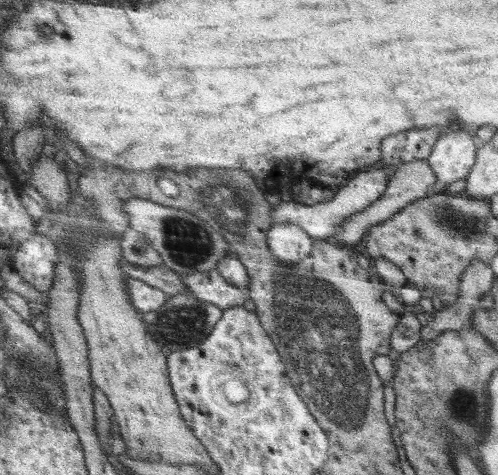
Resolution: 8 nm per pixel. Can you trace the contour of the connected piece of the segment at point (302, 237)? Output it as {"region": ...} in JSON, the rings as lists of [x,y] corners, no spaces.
{"region":[[[276,224],[266,231],[266,243],[281,265],[296,264],[313,250],[313,238],[298,224]]]}

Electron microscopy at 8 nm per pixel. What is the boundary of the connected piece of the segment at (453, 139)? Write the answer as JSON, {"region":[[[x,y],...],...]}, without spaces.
{"region":[[[460,126],[458,132],[447,128],[427,158],[437,178],[437,189],[443,190],[456,180],[466,179],[477,160],[477,150],[475,135],[468,132],[467,127]]]}

